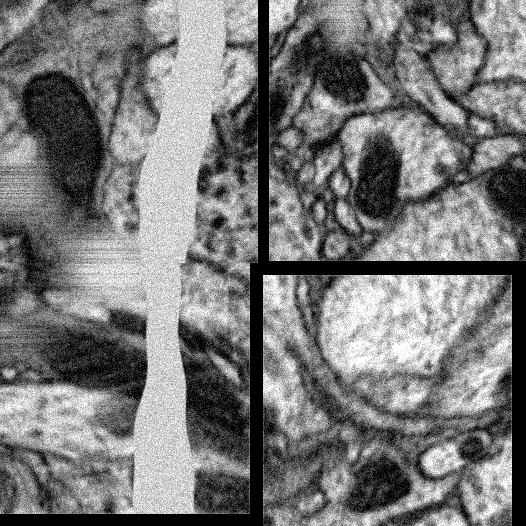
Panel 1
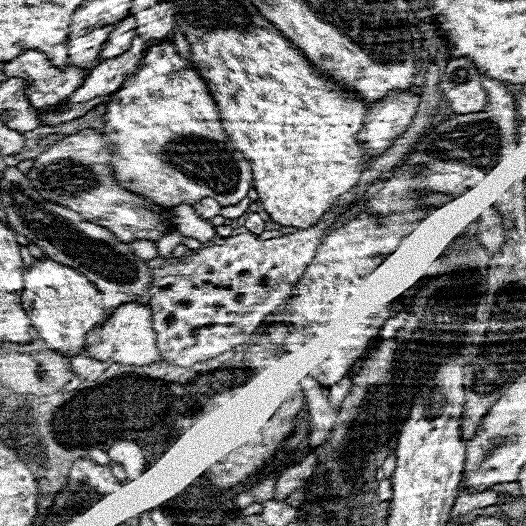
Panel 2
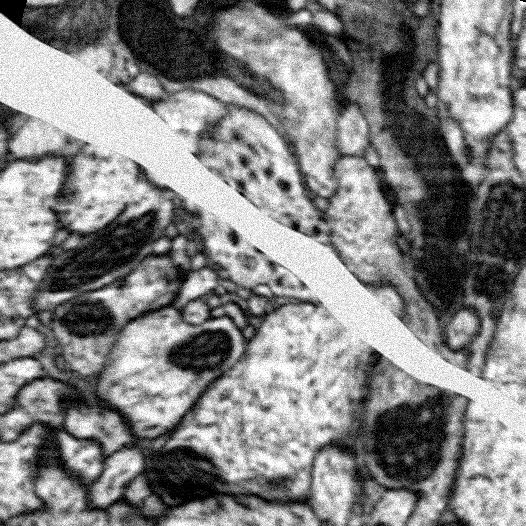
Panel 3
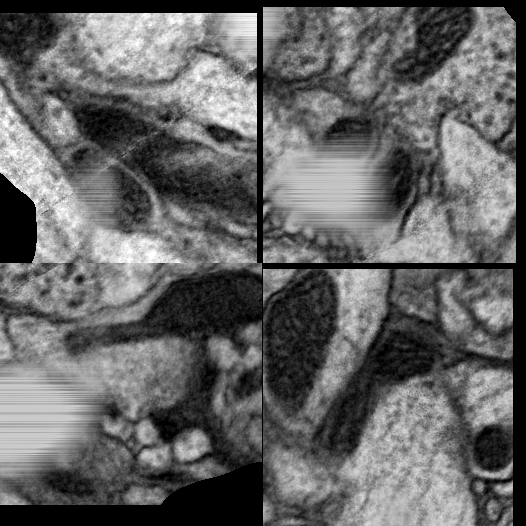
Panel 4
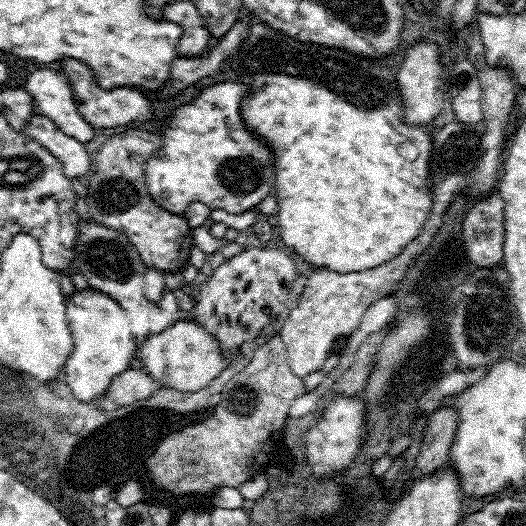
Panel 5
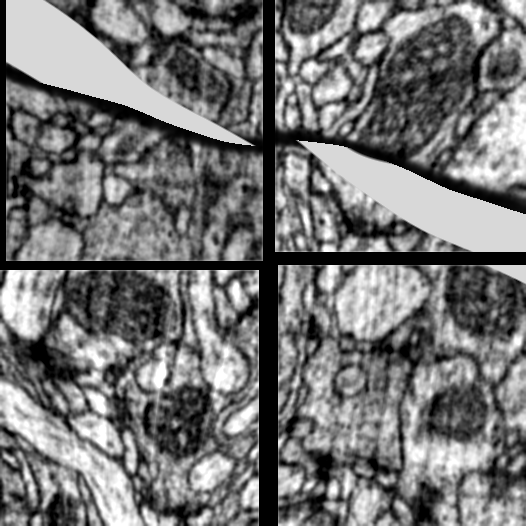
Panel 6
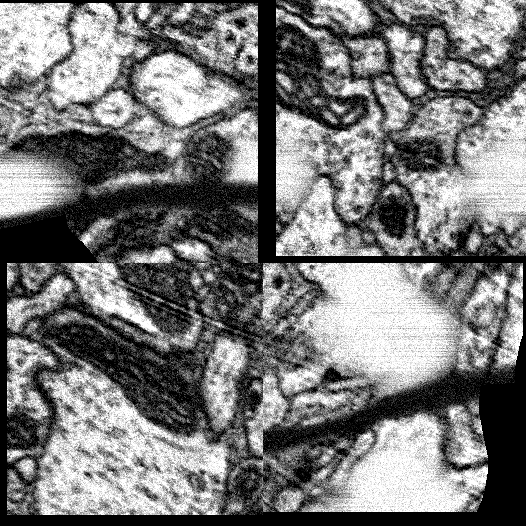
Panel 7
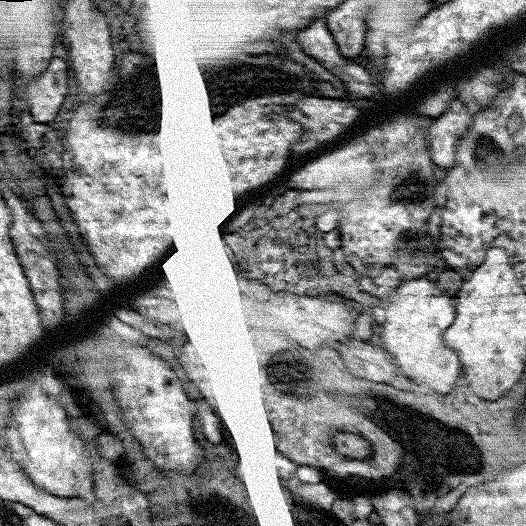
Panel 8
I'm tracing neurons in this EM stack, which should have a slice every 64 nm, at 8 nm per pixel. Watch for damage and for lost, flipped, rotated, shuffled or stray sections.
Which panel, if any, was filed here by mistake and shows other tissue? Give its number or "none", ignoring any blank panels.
6

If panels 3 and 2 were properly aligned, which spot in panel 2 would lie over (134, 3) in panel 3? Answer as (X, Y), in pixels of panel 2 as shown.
(68, 442)

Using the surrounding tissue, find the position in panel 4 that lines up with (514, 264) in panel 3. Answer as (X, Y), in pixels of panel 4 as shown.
(81, 187)

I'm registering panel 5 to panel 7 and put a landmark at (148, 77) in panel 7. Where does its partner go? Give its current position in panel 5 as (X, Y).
(170, 353)

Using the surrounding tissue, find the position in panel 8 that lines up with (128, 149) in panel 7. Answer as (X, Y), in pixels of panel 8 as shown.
(364, 395)

